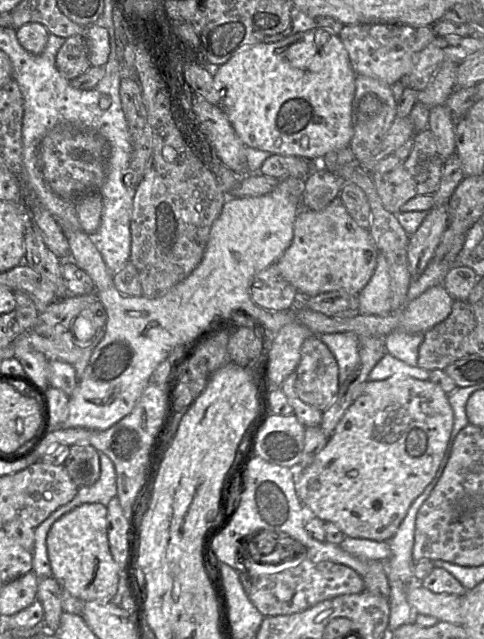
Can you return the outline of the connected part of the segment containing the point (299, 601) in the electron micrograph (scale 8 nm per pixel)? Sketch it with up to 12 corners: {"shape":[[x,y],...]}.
{"shape":[[307,554],[239,573],[264,617],[302,612],[365,590],[344,564]]}

